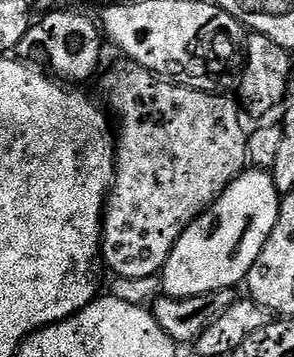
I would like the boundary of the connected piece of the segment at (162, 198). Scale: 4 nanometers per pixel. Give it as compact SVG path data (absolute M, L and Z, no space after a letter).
M120 60L120 63L118 63L117 66L114 67L113 70L110 71L109 74L105 76L104 86L106 89L108 89L108 102L110 105L112 105L113 111L111 110L111 113L114 115L114 118L115 118L114 113L116 113L117 119L115 118L115 121L118 123L118 137L116 139L116 175L114 175L112 178L112 185L108 191L106 205L104 208L104 233L100 240L100 252L102 255L103 265L107 267L107 269L109 266L109 268L112 269L113 272L116 273L117 276L120 278L129 278L129 280L132 282L140 282L143 280L143 278L154 277L155 274L157 277L157 275L159 275L161 271L163 271L164 265L166 264L166 260L170 256L170 252L174 248L174 244L182 236L182 232L186 232L186 228L188 227L188 225L190 225L193 222L193 220L196 219L197 216L199 216L199 214L203 214L204 211L207 210L209 206L211 206L214 199L218 197L218 195L221 194L225 190L225 188L228 187L231 184L231 182L235 180L235 178L237 178L238 175L244 173L246 167L249 165L249 161L248 161L249 131L247 129L244 130L244 122L242 119L240 119L241 107L239 105L237 105L238 107L236 107L235 104L232 103L230 99L223 98L223 96L220 95L223 93L213 92L210 90L195 90L194 88L190 88L189 86L183 86L182 84L178 84L177 82L173 82L169 79L159 78L157 74L155 74L154 72L150 72L146 68L142 68L136 62Z

